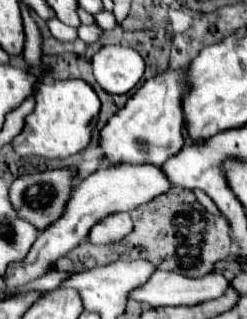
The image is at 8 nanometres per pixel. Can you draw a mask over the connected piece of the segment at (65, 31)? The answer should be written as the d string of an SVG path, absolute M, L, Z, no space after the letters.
M51 19L47 21L47 27L51 31L51 35L59 41L73 41L77 37L77 29L71 29L69 25L57 21L57 19Z

